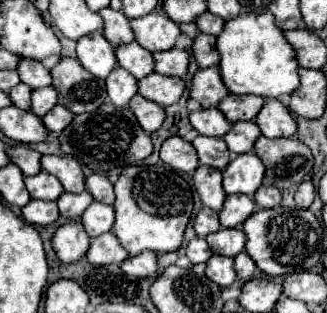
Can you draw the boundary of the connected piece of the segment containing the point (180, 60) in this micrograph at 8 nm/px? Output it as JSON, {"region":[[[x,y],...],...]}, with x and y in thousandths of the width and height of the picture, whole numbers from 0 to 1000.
{"region":[[[514,157],[471,169],[471,227],[489,240],[557,246],[575,227],[575,169],[557,157]]]}

